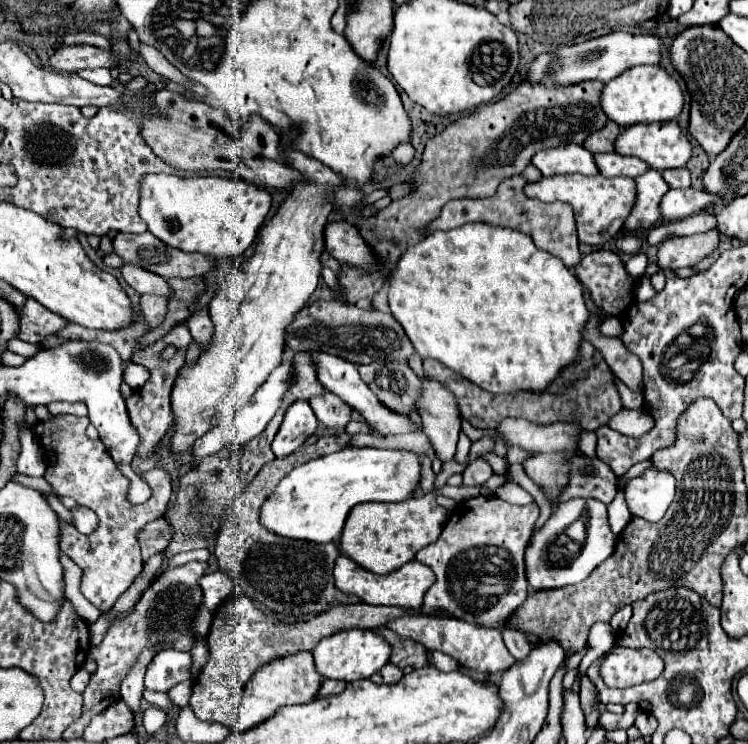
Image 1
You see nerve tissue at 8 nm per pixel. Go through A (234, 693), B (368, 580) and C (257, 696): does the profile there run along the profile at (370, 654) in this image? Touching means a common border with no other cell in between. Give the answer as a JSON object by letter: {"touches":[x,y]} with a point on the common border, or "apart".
{"A":{"touches":[339,631]},"B":"apart","C":{"touches":[315,666]}}

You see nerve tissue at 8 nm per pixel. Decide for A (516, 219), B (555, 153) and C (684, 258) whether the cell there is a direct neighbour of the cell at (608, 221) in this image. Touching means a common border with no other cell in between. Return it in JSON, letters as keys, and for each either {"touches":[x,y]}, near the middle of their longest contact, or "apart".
{"A":{"touches":[550,203]},"B":{"touches":[570,173]},"C":"apart"}

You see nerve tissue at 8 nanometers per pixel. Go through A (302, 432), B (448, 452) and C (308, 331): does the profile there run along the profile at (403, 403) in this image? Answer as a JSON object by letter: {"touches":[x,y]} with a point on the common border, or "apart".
{"A":"apart","B":{"touches":[419,397]},"C":{"touches":[382,361]}}

